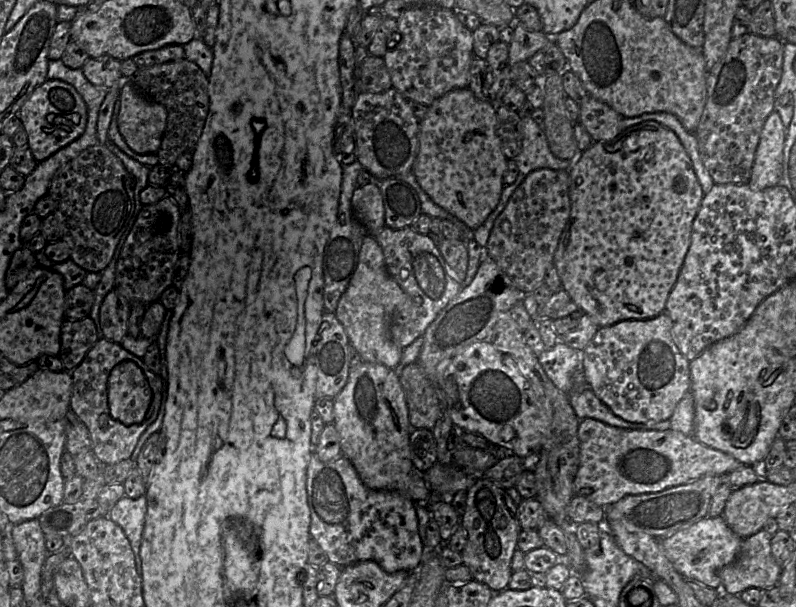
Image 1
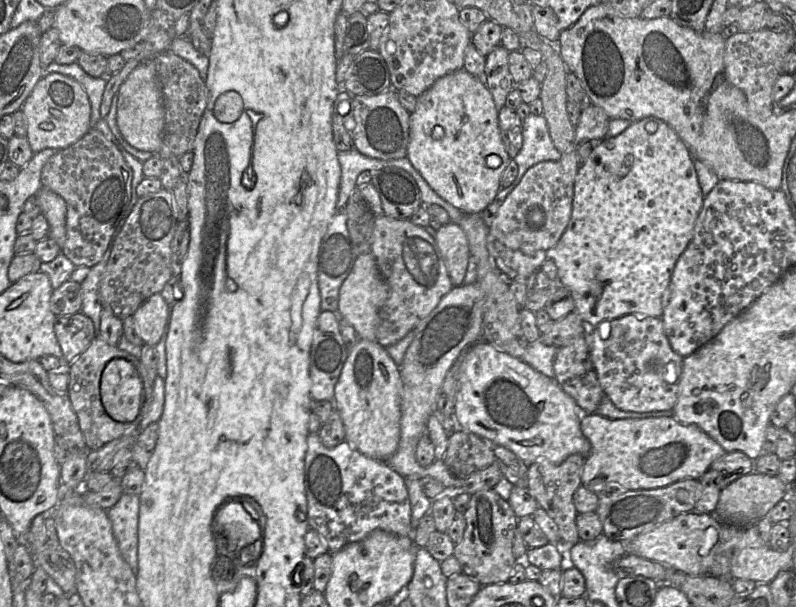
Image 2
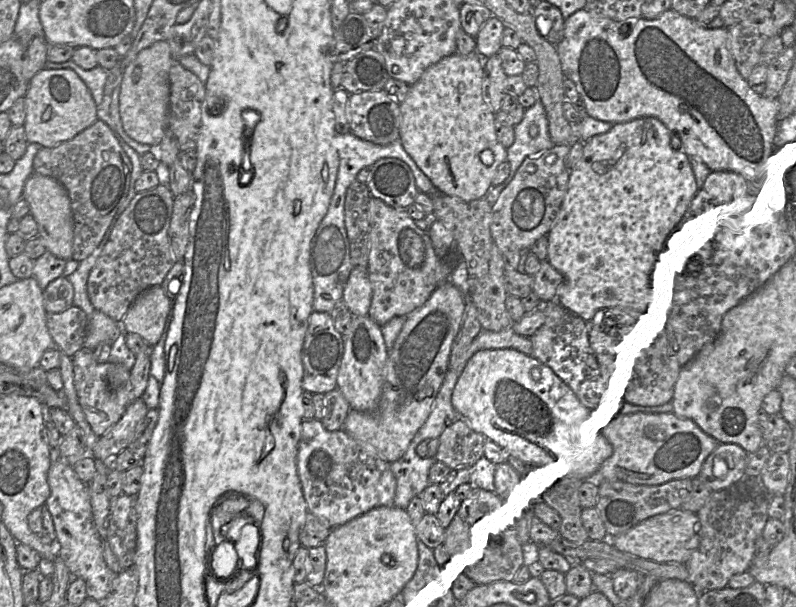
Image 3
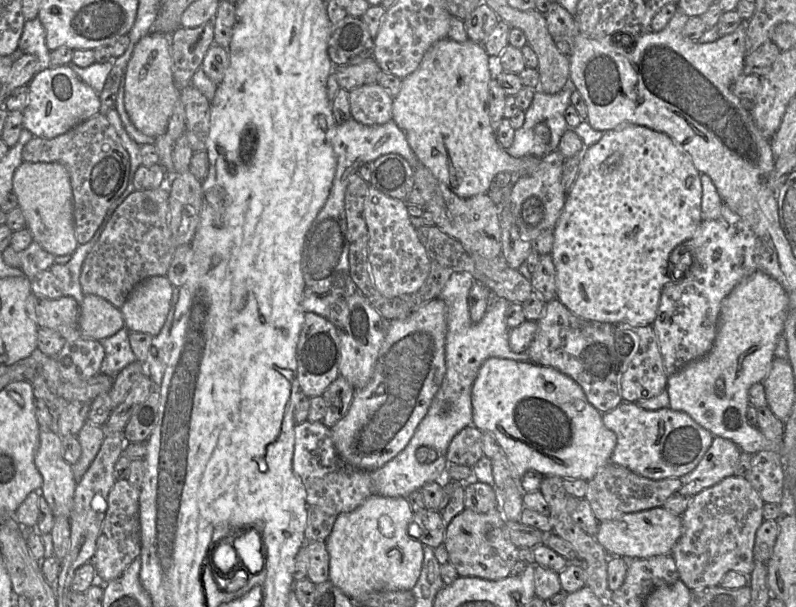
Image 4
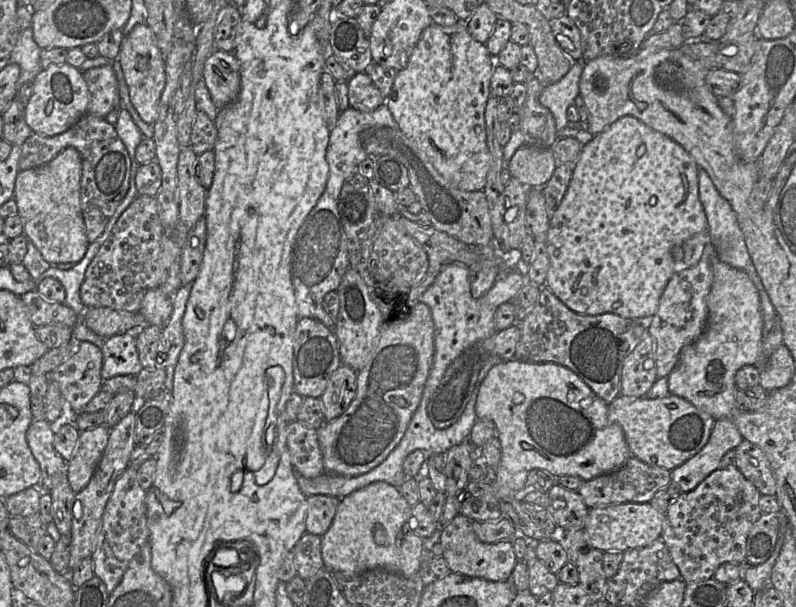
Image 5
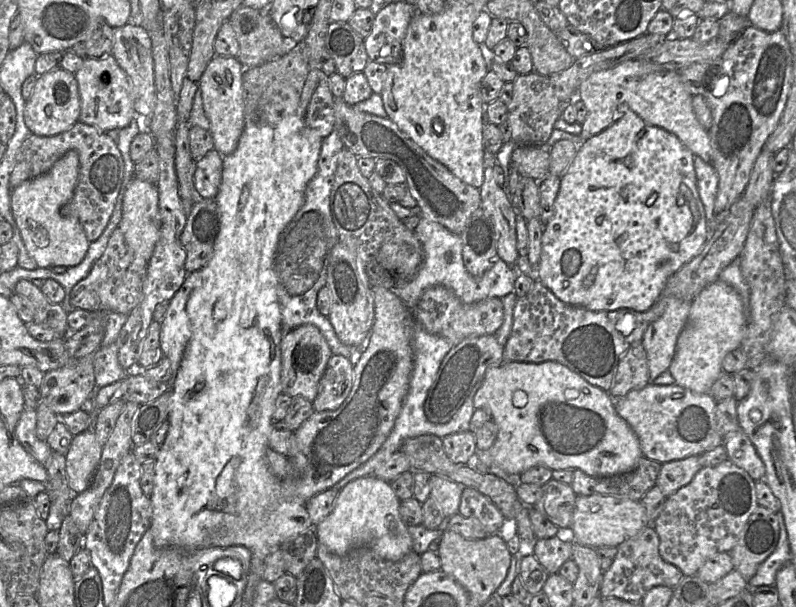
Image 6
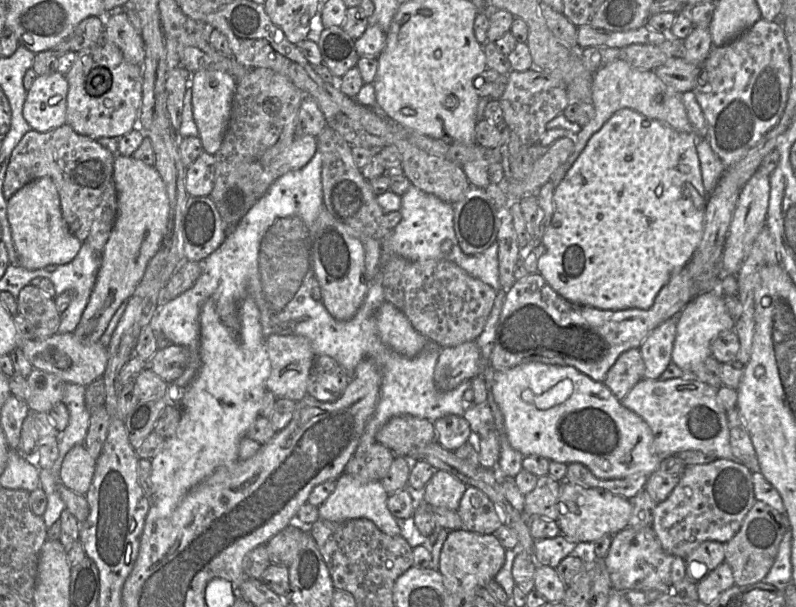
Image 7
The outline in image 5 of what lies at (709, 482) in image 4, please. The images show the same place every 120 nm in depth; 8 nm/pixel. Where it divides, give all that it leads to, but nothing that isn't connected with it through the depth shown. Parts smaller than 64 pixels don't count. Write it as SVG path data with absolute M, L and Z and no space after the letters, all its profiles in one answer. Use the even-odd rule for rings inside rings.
M732 419L715 420L707 444L692 458L670 471L671 482L682 492L695 489L713 471L719 469L722 457L743 440Z

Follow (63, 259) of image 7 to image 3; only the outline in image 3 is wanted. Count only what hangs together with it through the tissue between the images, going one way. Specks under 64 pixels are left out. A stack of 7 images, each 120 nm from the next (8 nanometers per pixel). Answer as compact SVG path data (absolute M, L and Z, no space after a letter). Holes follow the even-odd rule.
M33 173L26 181L23 197L28 202L30 214L38 226L38 236L47 251L64 260L72 259L74 220L68 192L56 179Z

